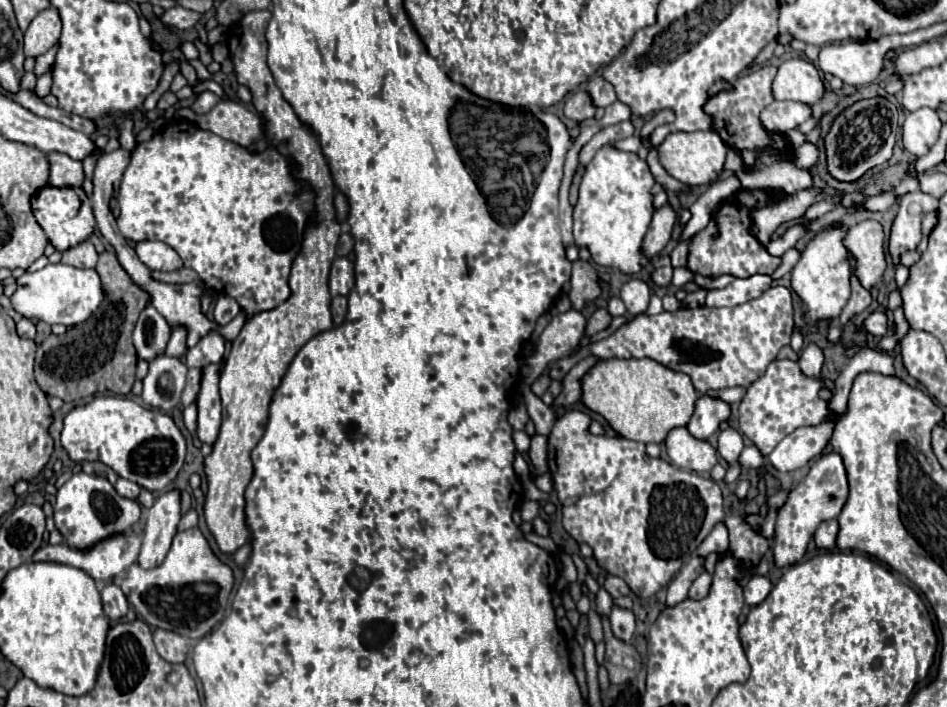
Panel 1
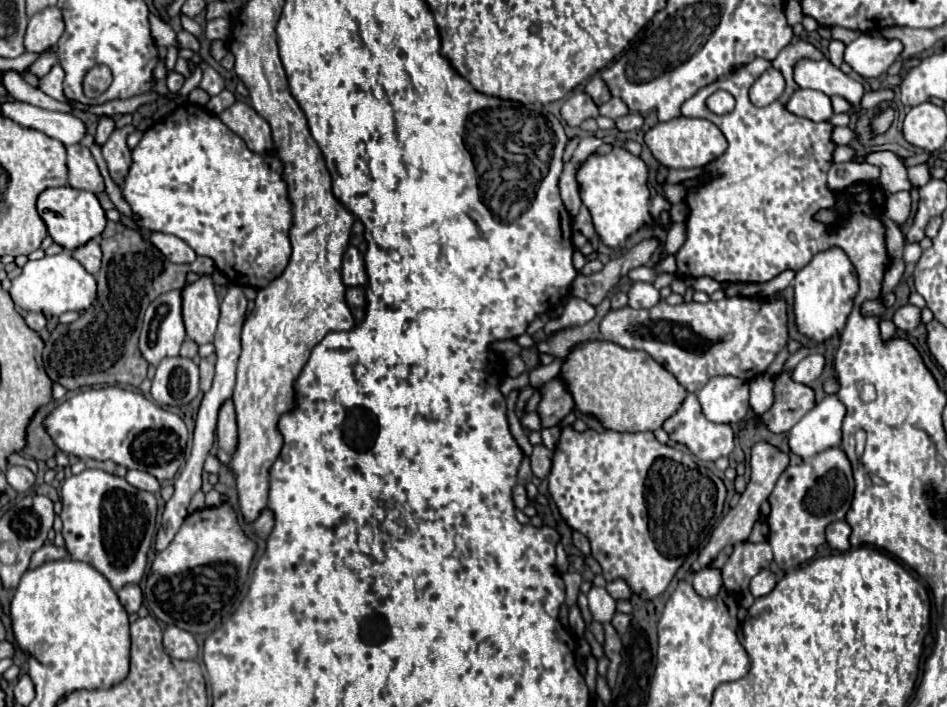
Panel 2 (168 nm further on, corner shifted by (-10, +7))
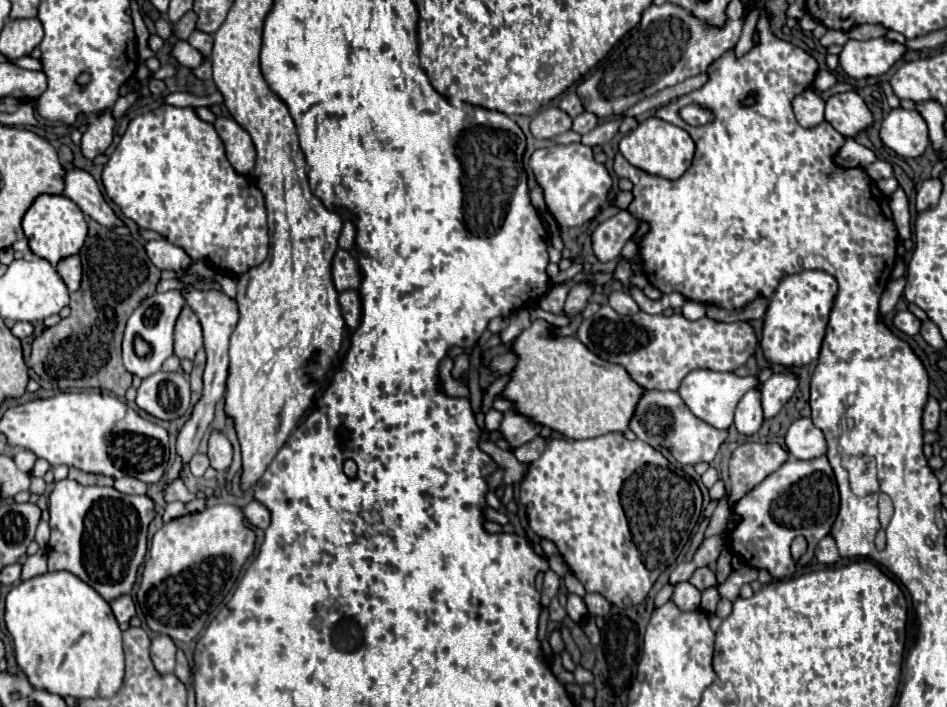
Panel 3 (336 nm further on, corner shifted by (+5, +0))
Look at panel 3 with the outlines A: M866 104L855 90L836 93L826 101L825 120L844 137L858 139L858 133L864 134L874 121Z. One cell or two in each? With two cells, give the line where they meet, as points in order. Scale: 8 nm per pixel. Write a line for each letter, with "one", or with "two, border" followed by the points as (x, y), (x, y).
A: one

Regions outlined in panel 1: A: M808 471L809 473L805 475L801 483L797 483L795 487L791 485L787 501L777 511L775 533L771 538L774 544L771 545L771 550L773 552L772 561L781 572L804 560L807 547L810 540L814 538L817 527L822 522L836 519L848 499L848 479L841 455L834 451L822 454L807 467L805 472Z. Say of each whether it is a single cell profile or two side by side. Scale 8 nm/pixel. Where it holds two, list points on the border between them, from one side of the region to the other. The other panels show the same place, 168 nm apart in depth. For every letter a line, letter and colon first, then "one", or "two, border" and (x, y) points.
A: one

